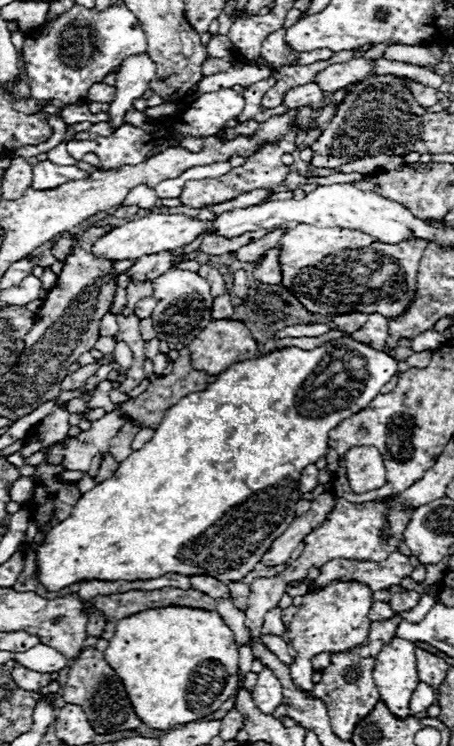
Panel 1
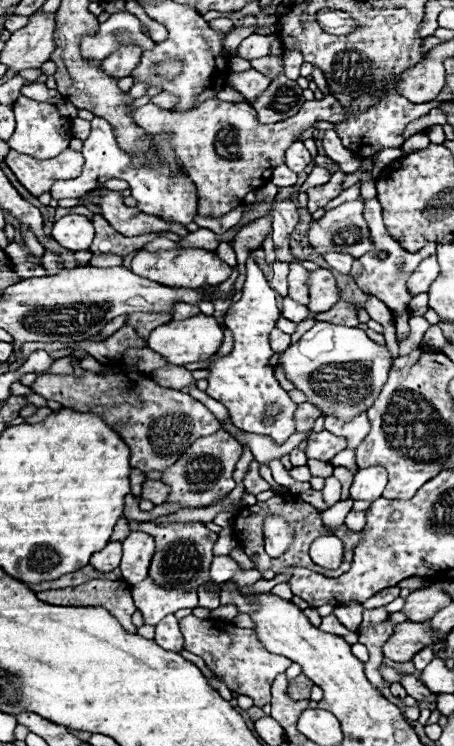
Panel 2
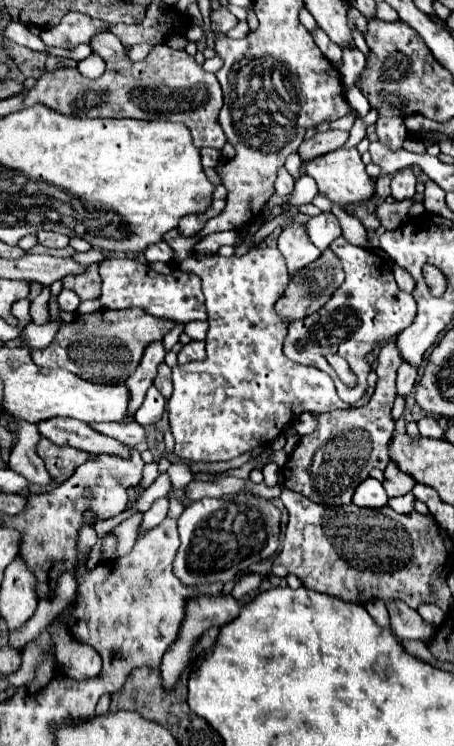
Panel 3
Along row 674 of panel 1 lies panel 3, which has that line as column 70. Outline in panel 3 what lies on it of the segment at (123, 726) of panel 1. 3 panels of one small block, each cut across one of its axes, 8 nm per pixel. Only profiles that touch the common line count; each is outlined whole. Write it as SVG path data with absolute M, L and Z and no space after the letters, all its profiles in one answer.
M100 32L90 42L92 50L106 62L100 78L84 78L74 68L60 68L42 74L34 88L24 96L24 108L44 104L72 118L138 118L138 120L172 120L190 128L194 146L222 150L226 144L224 130L218 122L222 108L222 90L214 74L196 64L194 56L184 50L172 50L166 44L154 46L142 62L130 62L122 42L112 32Z

